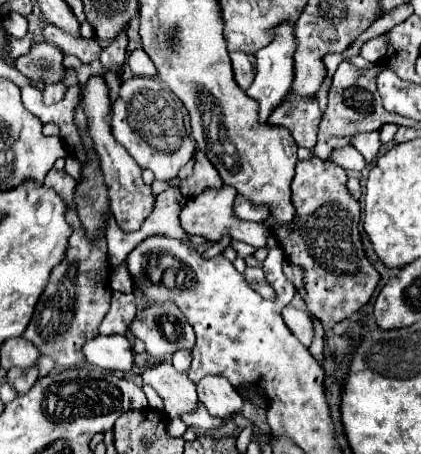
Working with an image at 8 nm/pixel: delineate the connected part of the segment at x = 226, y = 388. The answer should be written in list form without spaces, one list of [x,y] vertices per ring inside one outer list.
[[[204,377],[198,383],[198,399],[214,417],[234,417],[246,399],[224,377]]]

